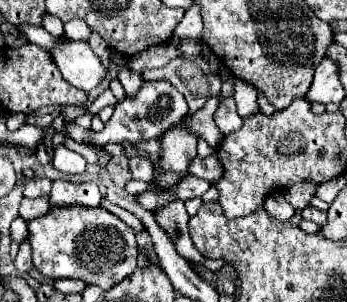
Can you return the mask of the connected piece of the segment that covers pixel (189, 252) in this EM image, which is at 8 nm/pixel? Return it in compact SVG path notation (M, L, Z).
M176 200L164 208L160 208L158 212L154 212L156 222L170 234L170 238L176 244L176 250L182 258L186 260L194 260L194 262L206 262L200 252L194 248L192 238L188 236L188 212L184 208L182 200Z

